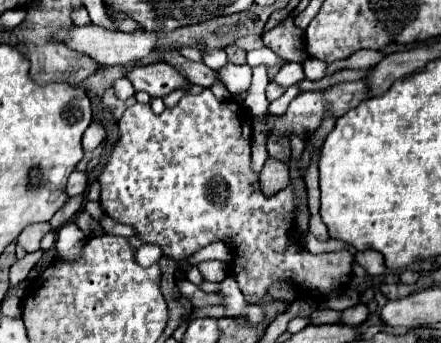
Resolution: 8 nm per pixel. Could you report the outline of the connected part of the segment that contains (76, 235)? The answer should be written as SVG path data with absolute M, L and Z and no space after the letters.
M73 221L65 223L57 231L57 241L55 241L57 257L61 257L61 259L77 259L81 255L81 251L83 251L83 245L85 245L85 235Z

